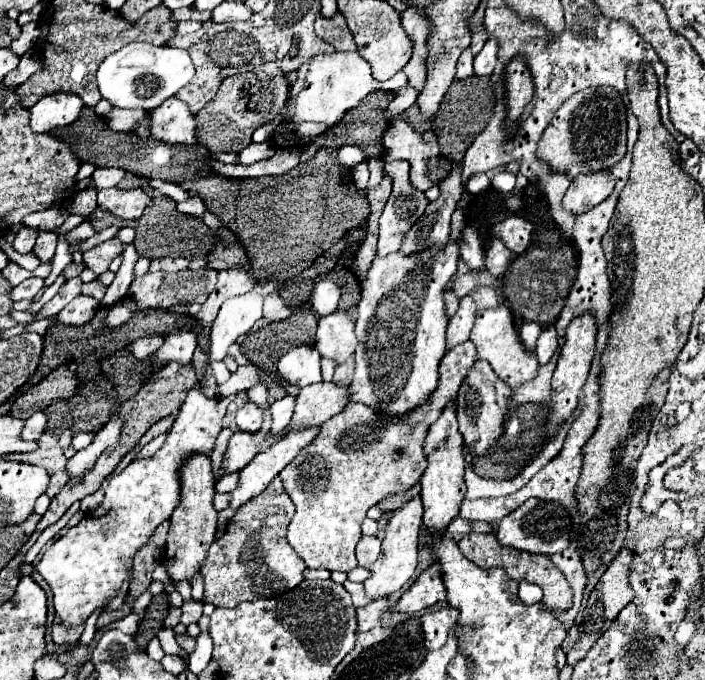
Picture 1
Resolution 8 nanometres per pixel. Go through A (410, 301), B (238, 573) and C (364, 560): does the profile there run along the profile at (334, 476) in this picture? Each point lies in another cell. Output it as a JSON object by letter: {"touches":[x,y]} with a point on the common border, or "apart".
{"A":{"touches":[414,407]},"B":{"touches":[290,521]},"C":{"touches":[354,551]}}

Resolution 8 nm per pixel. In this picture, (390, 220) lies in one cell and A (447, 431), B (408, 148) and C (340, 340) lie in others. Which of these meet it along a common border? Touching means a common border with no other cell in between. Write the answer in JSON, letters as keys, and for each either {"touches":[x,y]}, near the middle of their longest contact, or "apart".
{"A":"apart","B":{"touches":[408,173]},"C":"apart"}

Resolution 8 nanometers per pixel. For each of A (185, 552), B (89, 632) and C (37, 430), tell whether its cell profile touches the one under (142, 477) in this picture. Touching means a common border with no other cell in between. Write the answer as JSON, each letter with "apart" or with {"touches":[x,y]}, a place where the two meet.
{"A":{"touches":[182,479]},"B":{"touches":[90,614]},"C":"apart"}

